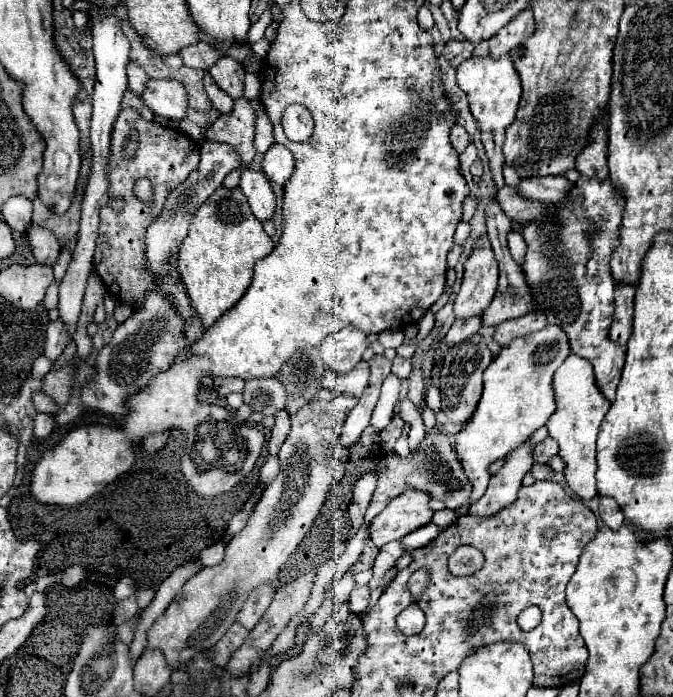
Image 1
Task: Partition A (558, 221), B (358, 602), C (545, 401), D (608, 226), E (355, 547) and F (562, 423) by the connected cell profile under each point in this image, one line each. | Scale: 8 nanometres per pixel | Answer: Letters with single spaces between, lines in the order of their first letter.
A D
B
C
E
F

